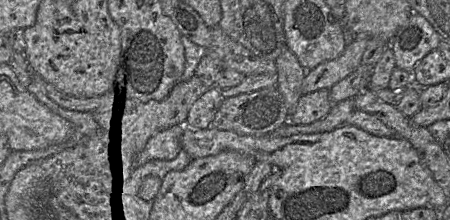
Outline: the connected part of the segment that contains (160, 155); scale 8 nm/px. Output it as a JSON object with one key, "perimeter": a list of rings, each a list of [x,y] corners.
{"perimeter":[[[175,125],[164,129],[149,139],[144,149],[136,157],[136,167],[142,166],[150,160],[156,162],[170,162],[182,150],[180,138],[185,125]]]}

